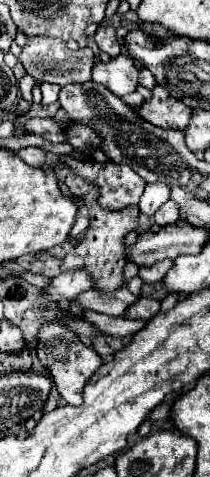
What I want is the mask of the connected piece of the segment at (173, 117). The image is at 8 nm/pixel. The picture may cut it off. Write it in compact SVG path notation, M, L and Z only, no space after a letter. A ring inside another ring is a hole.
M160 85L152 89L152 97L144 99L144 103L134 109L134 113L162 129L186 129L190 123L190 107L172 97Z

